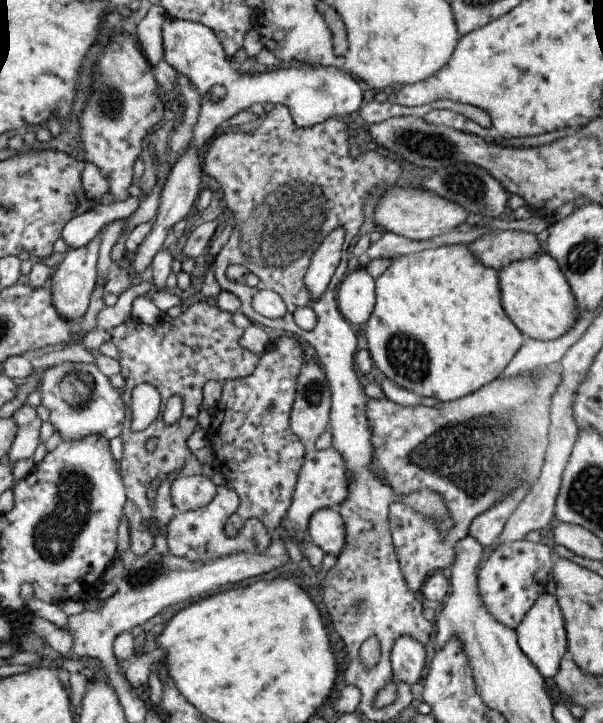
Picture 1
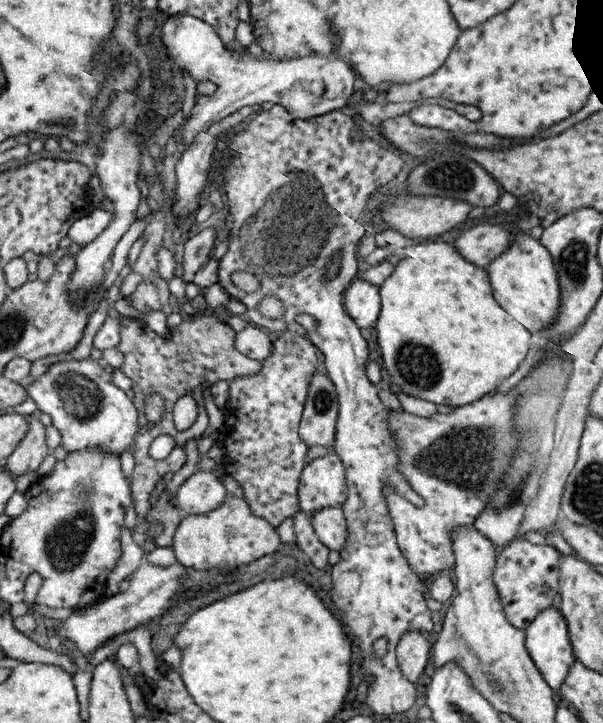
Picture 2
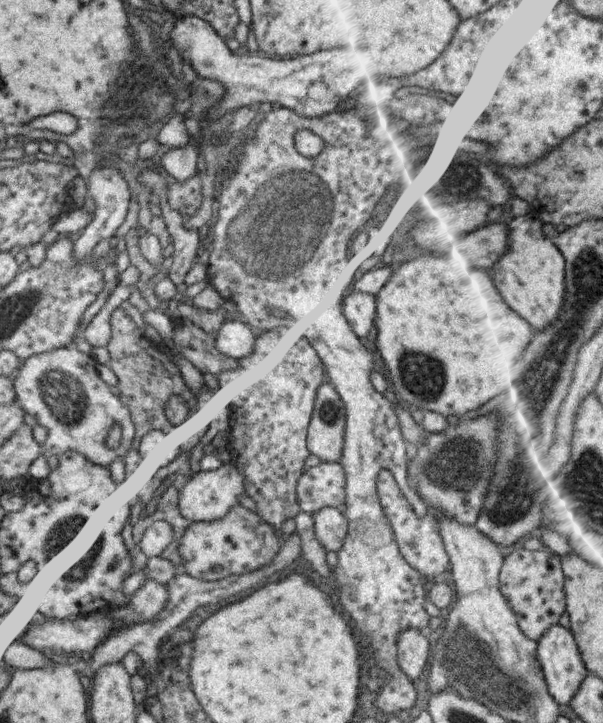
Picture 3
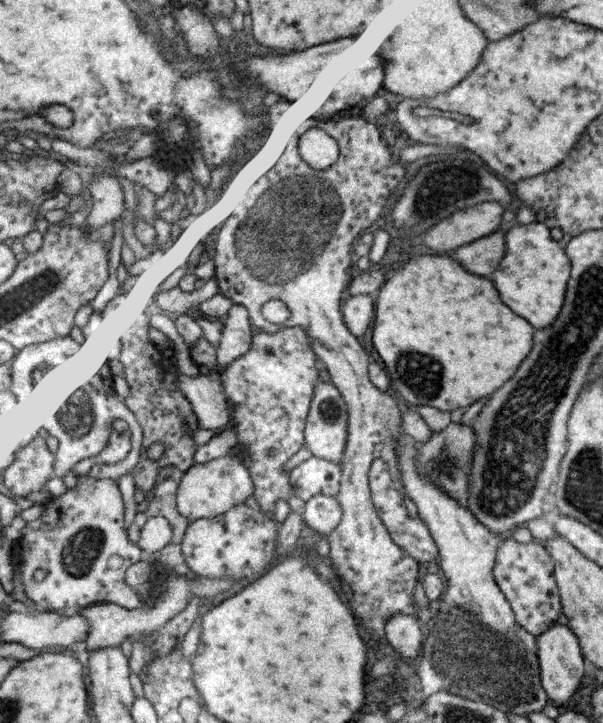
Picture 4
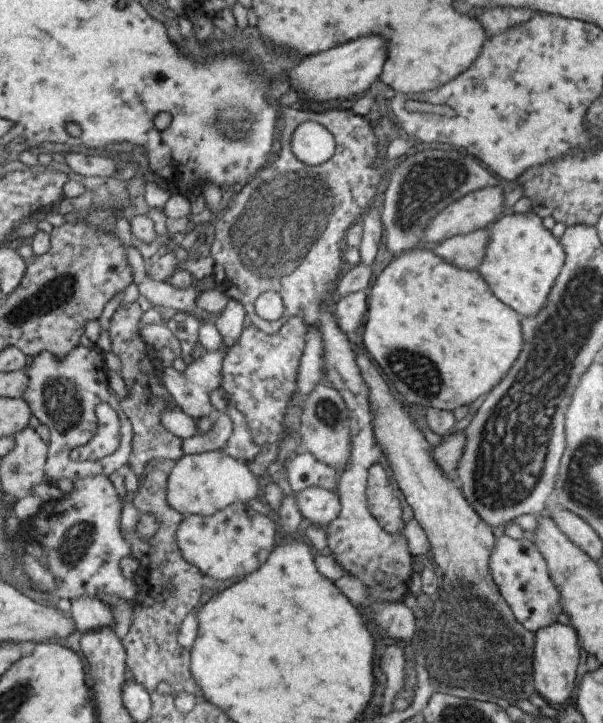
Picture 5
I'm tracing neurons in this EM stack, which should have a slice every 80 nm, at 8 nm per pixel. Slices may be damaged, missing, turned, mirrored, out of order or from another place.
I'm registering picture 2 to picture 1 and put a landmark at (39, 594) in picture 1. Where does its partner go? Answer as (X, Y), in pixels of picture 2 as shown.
(45, 597)

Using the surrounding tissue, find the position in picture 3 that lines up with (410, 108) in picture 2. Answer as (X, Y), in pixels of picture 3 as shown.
(404, 98)

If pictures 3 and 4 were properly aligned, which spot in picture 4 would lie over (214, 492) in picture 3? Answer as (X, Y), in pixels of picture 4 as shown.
(212, 488)

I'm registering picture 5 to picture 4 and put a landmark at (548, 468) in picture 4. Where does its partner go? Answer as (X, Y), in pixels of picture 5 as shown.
(546, 466)

